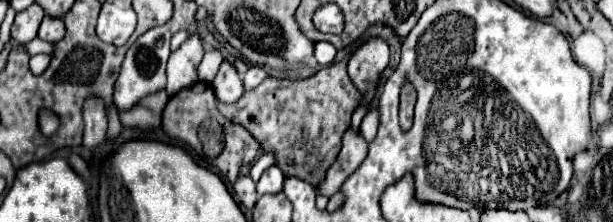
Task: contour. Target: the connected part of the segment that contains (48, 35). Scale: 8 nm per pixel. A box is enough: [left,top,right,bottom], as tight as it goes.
[38,17,66,43]

